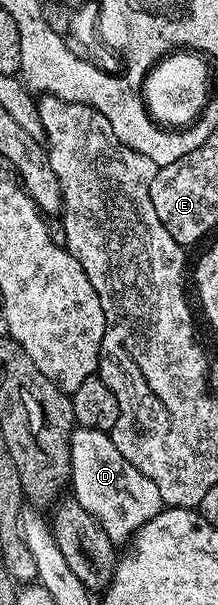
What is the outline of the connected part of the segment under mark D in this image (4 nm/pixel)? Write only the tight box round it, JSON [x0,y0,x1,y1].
[69,429,163,544]

